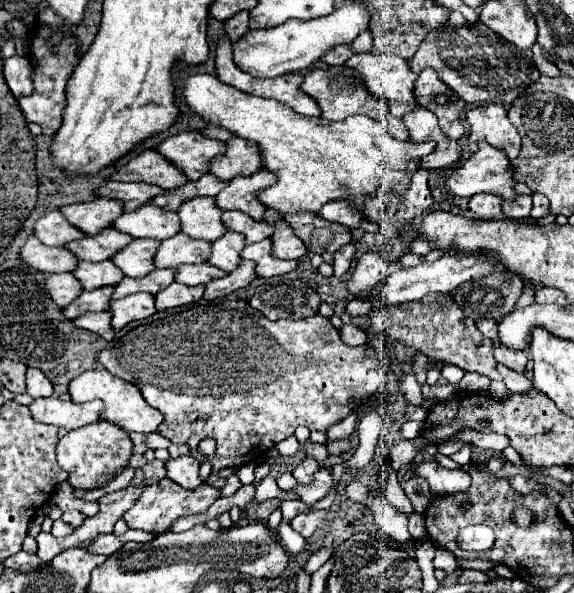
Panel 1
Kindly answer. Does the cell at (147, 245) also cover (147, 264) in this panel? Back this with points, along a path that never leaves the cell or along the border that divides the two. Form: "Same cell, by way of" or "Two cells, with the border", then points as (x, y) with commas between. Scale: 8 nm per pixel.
Same cell, by way of (139, 247), (143, 265)

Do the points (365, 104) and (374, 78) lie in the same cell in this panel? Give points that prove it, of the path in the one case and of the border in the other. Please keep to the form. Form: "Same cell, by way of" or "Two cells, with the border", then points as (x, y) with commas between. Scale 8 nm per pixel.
Two cells, with the border (346, 66), (354, 72), (359, 72), (360, 76), (363, 76), (368, 94), (387, 100), (390, 114), (394, 118), (402, 118)

